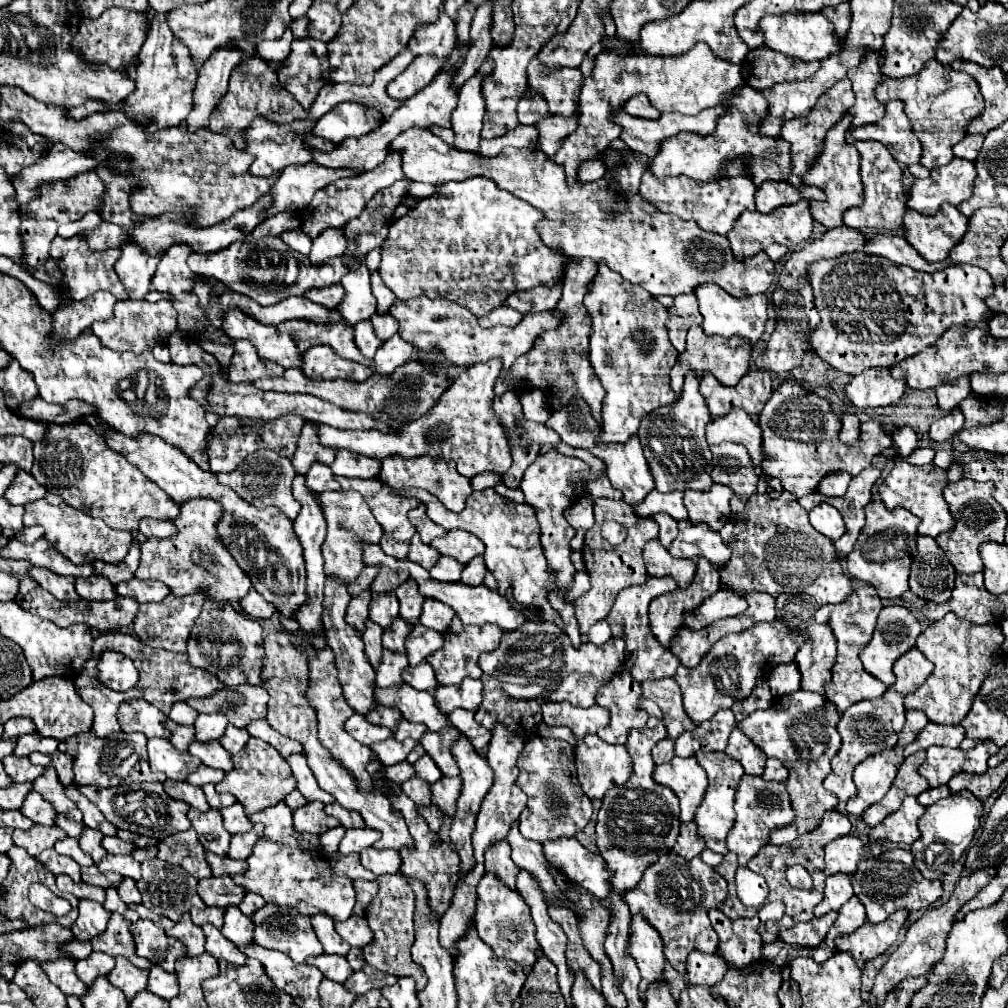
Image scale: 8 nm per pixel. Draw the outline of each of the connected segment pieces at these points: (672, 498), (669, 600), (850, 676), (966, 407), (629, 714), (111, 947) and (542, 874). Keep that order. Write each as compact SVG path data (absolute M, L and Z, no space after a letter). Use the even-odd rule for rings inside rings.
M656 489L648 493L648 497L634 509L636 515L646 517L652 513L668 513L670 517L674 517L676 521L686 521L688 519L688 511L684 509L684 501L682 501L684 493L680 491L672 491L672 493L658 493Z
M698 559L696 577L686 589L678 587L674 593L650 603L650 629L664 649L670 649L670 639L676 635L676 629L684 627L684 613L700 607L702 601L718 589L720 577L716 569L706 559Z
M862 585L852 595L848 595L846 601L838 603L838 605L824 605L814 615L816 621L826 623L836 637L838 655L836 655L836 663L832 667L832 681L826 685L826 699L832 701L838 707L838 711L844 711L844 709L848 709L850 705L854 705L856 701L862 701L862 699L882 697L884 691L886 691L886 685L882 681L878 681L876 677L872 677L870 673L864 671L862 661L858 657L860 651L872 639L874 625L876 625L880 609L882 609L882 603L880 603L880 597L878 597L876 589L872 589L870 585Z
M968 395L958 405L966 417L962 429L970 431L978 425L992 425L1000 421L1002 403L1004 403L1004 397L996 397L996 395Z
M624 665L616 671L616 677L600 689L596 701L602 707L612 709L610 723L598 731L598 735L604 741L624 745L630 729L646 727L648 713L638 711L634 705L634 703L638 703L640 695L642 695L640 683L632 681L632 677L630 677L628 669L624 669Z
M118 913L110 915L106 931L102 935L96 935L90 943L92 943L94 951L102 951L102 953L112 955L112 957L122 955L130 963L134 963L136 967L150 969L154 965L154 963L144 961L144 959L140 959L136 955L136 951L134 951L134 939L130 935L130 923L124 917L120 917Z
M518 821L512 825L512 829L508 831L508 839L506 839L512 847L512 861L520 867L530 871L538 883L542 885L546 897L558 895L558 885L554 883L554 871L548 867L548 861L544 859L542 853L542 845L530 839L524 839L518 831Z

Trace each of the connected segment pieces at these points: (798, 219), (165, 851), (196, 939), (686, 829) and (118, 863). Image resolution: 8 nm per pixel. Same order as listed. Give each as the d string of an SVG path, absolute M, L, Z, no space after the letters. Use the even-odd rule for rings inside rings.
M802 199L796 205L786 205L786 207L774 209L768 215L758 213L758 211L744 211L738 217L734 229L726 237L728 237L730 245L732 245L732 253L738 259L748 259L748 257L756 255L758 251L766 249L770 243L780 243L780 245L786 245L786 247L794 249L794 247L810 241L812 227L814 227L814 219L810 215L810 201Z
M194 829L162 839L158 843L158 859L168 861L172 865L180 865L196 879L212 877L210 865L204 857L204 847L198 841L198 835Z
M184 913L182 919L180 919L170 931L166 931L166 933L168 933L170 937L180 939L180 941L186 945L188 955L196 957L196 955L202 955L202 953L204 953L204 943L206 943L204 931L190 921L190 913Z
M682 823L674 851L684 859L692 859L692 857L700 855L702 849L704 849L704 839L698 835L696 825L694 823Z
M106 855L102 857L102 861L96 865L100 871L116 871L124 877L132 877L132 879L140 879L140 863L132 857L132 855Z

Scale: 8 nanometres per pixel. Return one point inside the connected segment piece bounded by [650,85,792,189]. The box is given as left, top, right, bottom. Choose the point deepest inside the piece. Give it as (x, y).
(737, 136)

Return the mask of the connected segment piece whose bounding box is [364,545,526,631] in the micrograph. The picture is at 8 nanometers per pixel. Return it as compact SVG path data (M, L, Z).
M364 545L364 563L366 565L386 565L390 567L392 571L408 571L412 579L416 579L416 583L420 585L420 593L424 597L434 597L438 601L444 601L446 605L450 605L464 623L470 623L470 625L482 625L482 623L494 623L494 625L500 625L504 631L516 631L524 621L524 613L520 613L518 609L514 609L506 599L502 599L496 591L488 589L486 585L480 585L480 587L472 587L472 585L464 585L464 583L442 583L442 581L434 581L430 577L430 573L426 569L422 569L420 565L404 559L394 559L390 555L386 555L380 545Z

